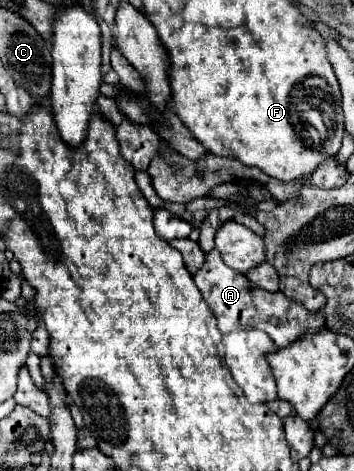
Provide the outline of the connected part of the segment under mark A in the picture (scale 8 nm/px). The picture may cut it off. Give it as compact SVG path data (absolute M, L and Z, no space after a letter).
M214 249L206 255L206 263L202 265L202 269L194 275L194 283L198 285L204 301L208 303L208 307L214 311L216 319L218 319L218 329L222 335L234 331L234 329L260 329L264 331L274 343L276 347L288 347L288 343L294 343L296 339L300 339L306 333L316 333L326 325L326 315L322 311L308 311L306 307L302 307L300 303L294 303L292 299L286 299L284 293L270 293L264 291L262 299L258 299L258 289L252 289L250 281L246 279L246 275L230 269L220 253Z

